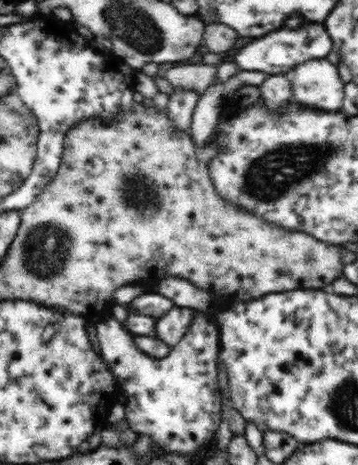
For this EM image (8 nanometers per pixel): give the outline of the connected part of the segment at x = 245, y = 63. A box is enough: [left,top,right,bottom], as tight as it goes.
[233,23,333,75]

